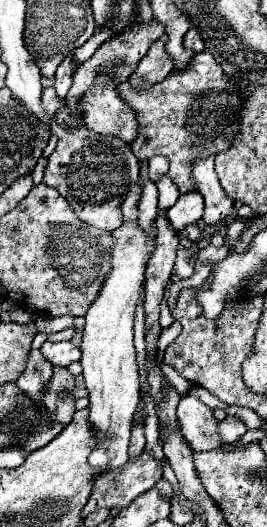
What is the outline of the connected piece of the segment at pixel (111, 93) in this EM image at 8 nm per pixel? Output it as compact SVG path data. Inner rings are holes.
M98 73L92 89L80 99L80 113L88 129L100 135L116 135L126 143L132 143L138 137L138 121L132 109L120 99L116 85L104 75Z

